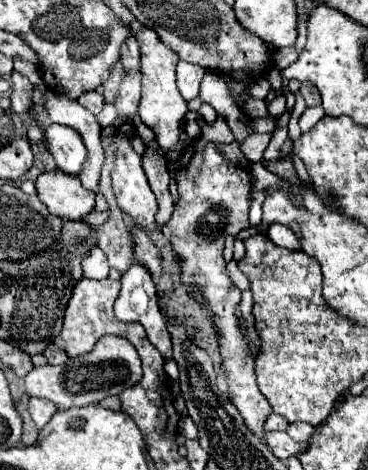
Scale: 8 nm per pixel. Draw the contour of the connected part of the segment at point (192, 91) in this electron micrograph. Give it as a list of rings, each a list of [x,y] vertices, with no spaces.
[[[178,62],[176,74],[178,74],[178,88],[180,88],[182,98],[186,102],[194,100],[198,96],[198,86],[200,86],[200,80],[206,74],[206,70],[202,70],[202,66],[194,66],[190,62]]]

